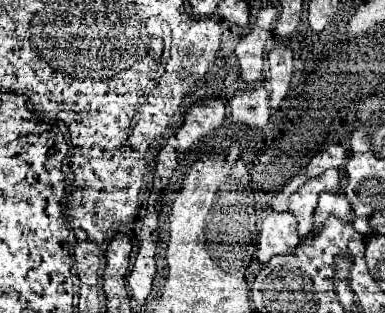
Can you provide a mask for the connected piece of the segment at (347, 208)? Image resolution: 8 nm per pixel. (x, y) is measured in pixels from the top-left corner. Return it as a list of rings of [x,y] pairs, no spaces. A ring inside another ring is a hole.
[[[341,190],[341,196],[331,196],[329,192],[323,192],[321,198],[319,198],[319,206],[315,210],[315,222],[313,222],[313,230],[311,232],[317,232],[323,226],[325,218],[331,216],[331,214],[335,214],[335,216],[345,218],[347,222],[351,222],[351,212],[353,212],[351,204],[343,196],[343,190]]]

